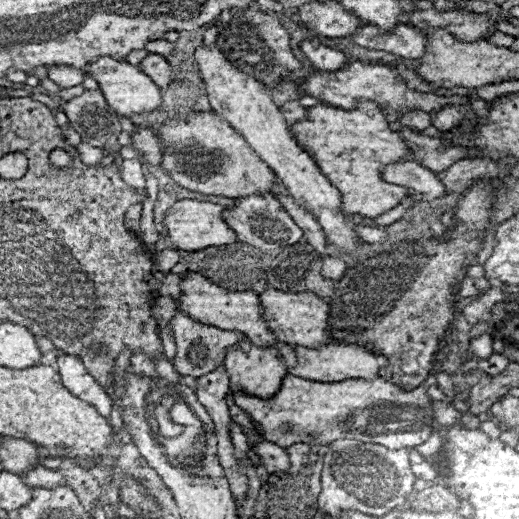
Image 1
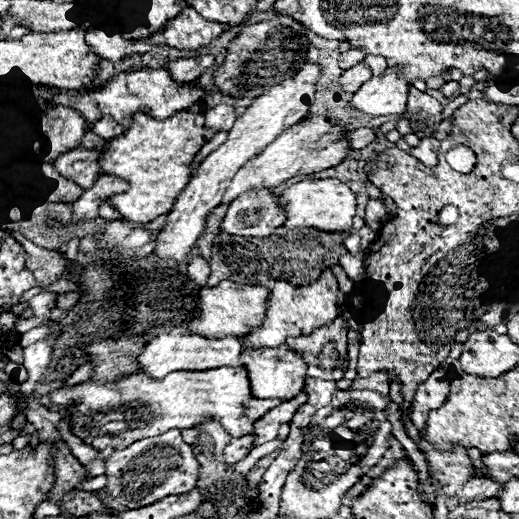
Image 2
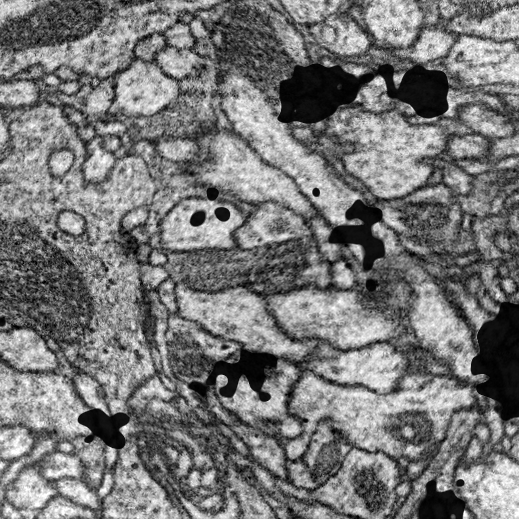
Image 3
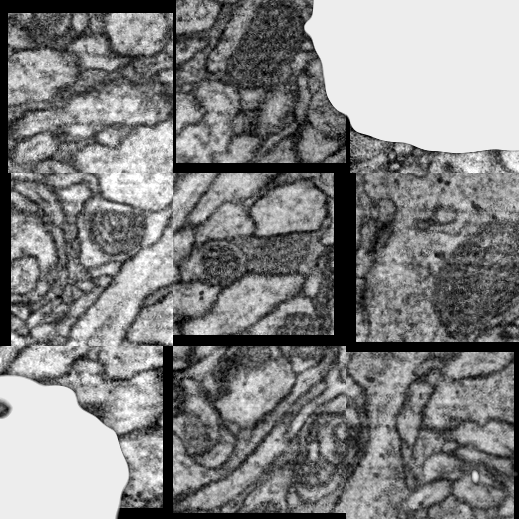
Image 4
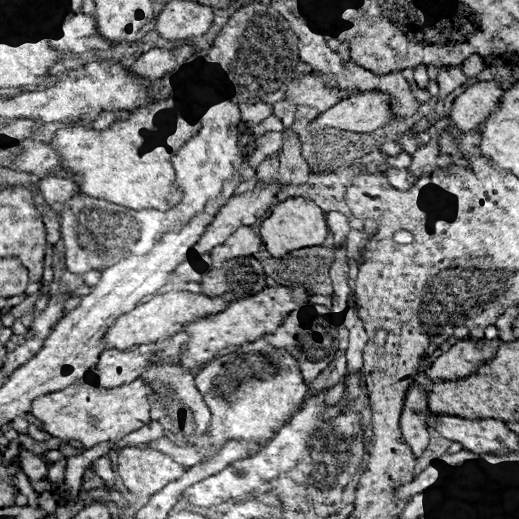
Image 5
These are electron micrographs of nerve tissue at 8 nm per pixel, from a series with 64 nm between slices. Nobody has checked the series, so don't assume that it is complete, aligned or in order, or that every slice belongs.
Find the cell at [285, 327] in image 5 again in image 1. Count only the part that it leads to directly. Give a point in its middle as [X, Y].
[199, 349]

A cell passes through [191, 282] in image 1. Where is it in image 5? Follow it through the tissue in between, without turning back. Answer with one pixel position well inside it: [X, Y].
[250, 318]

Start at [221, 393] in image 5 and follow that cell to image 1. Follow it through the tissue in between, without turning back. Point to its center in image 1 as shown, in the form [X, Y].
[258, 371]

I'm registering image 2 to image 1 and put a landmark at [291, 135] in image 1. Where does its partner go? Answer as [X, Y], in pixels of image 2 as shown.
[224, 136]

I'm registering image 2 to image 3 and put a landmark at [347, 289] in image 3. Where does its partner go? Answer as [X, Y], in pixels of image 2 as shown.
[196, 288]

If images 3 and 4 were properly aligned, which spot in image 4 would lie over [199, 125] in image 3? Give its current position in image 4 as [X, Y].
[321, 121]

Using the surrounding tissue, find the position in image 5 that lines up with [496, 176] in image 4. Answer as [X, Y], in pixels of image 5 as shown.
[492, 193]

